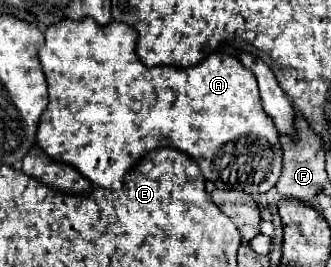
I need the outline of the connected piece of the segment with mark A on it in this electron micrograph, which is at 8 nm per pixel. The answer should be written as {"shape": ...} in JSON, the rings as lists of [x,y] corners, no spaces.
{"shape":[[[64,19],[56,25],[50,25],[44,33],[46,43],[44,47],[40,47],[38,55],[40,55],[40,63],[48,81],[48,93],[50,93],[50,103],[44,109],[40,123],[38,123],[38,133],[36,133],[36,141],[40,145],[40,149],[52,159],[52,161],[60,161],[60,163],[68,163],[74,169],[78,169],[80,173],[84,173],[84,177],[88,177],[96,187],[104,187],[104,189],[112,189],[118,191],[124,185],[124,177],[126,173],[152,149],[158,147],[172,147],[178,151],[184,151],[186,155],[194,157],[194,161],[200,165],[202,173],[206,179],[210,179],[218,189],[240,189],[244,193],[256,195],[256,193],[266,193],[268,189],[272,189],[282,173],[282,147],[280,147],[280,139],[278,139],[278,131],[272,123],[272,119],[266,115],[266,111],[262,109],[262,101],[258,97],[258,85],[256,79],[252,75],[250,69],[246,69],[244,65],[240,65],[240,61],[232,55],[226,53],[210,53],[204,61],[200,61],[200,65],[192,65],[188,69],[178,69],[178,67],[146,67],[140,63],[138,55],[136,55],[136,39],[138,33],[126,25],[126,23],[118,23],[112,21],[110,25],[98,25],[96,21],[84,19],[84,21],[72,21],[72,19]]]}

